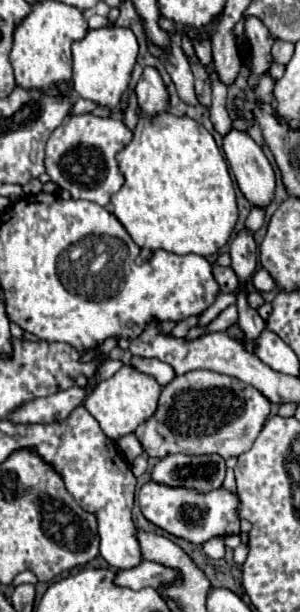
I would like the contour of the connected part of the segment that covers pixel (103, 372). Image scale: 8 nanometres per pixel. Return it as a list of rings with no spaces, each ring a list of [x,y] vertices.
[[[108,360],[98,369],[98,379],[108,379],[122,367],[123,363],[119,360]]]

